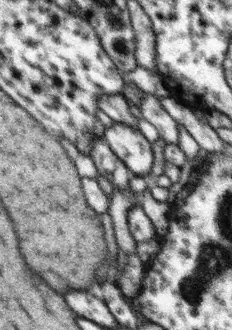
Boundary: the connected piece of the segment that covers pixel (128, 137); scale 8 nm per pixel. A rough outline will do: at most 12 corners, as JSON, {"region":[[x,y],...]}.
{"region":[[118,122],[102,138],[134,175],[153,166],[153,145]]}

